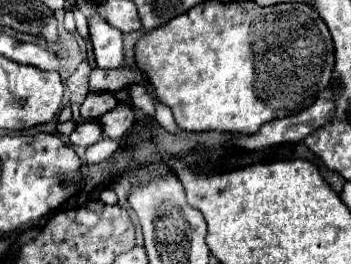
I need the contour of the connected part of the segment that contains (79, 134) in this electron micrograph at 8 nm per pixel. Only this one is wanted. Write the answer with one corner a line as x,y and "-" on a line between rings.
98,121
80,123
80,125
70,133
72,145
80,145
80,147
88,147
88,145
100,141
102,137
104,137
104,135
102,135
102,129
100,129

